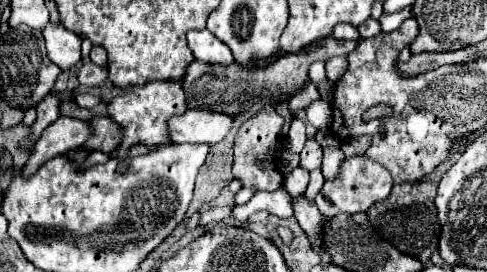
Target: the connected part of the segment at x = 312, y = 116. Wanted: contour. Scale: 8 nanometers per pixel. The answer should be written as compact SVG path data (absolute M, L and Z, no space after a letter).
M324 99L314 101L306 109L306 117L308 117L308 123L312 123L316 129L328 129L332 125L332 105L326 103Z

